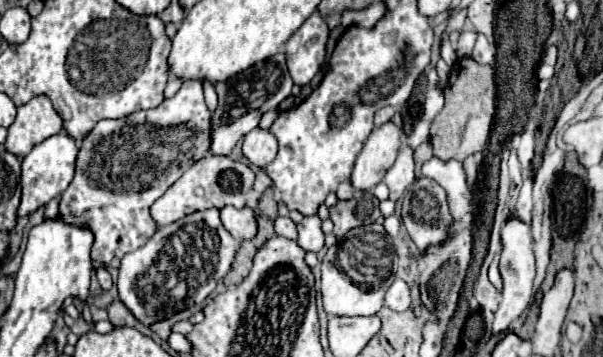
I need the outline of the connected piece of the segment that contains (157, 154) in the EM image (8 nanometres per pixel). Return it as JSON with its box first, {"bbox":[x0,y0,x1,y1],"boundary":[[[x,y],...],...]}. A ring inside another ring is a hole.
{"bbox":[60,81,210,265],"boundary":[[[184,81],[180,91],[172,97],[172,99],[166,99],[162,101],[162,105],[158,105],[156,109],[148,109],[148,111],[138,111],[138,113],[132,113],[130,117],[126,119],[104,119],[100,121],[94,131],[90,133],[90,137],[86,137],[82,143],[80,143],[80,151],[78,151],[78,159],[76,159],[76,175],[70,183],[70,187],[62,193],[60,197],[60,215],[66,217],[66,221],[74,221],[74,223],[82,223],[82,225],[90,225],[92,233],[94,233],[94,245],[92,245],[92,261],[96,263],[102,263],[102,265],[108,265],[114,257],[122,259],[126,253],[142,247],[152,235],[154,231],[158,229],[158,225],[154,225],[154,219],[150,217],[150,205],[162,197],[166,193],[166,189],[176,183],[176,179],[182,177],[182,173],[194,165],[194,161],[210,155],[208,153],[208,147],[210,147],[210,111],[204,103],[204,89],[202,89],[202,83],[200,81]]]}

